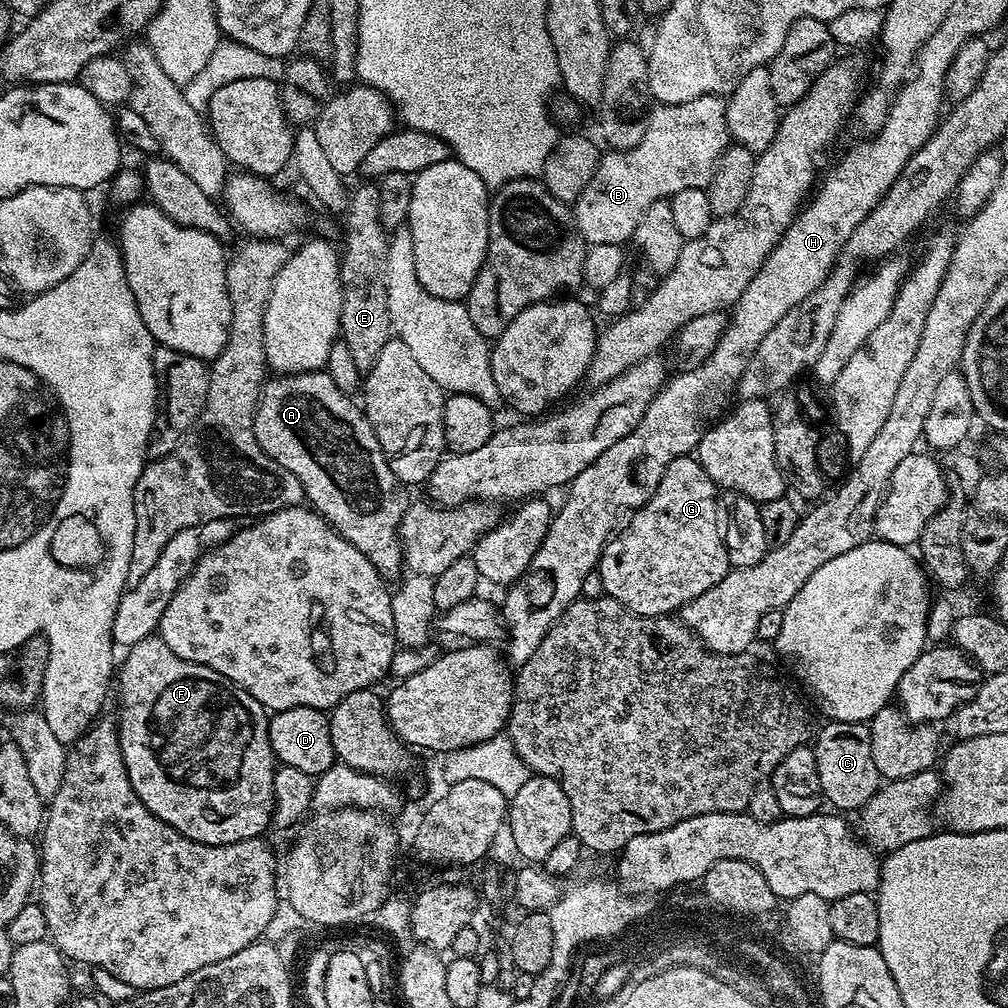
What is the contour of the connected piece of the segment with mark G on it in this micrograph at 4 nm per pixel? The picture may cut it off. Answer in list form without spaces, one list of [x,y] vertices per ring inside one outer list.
[[[686,455],[670,462],[650,502],[627,517],[626,523],[609,539],[600,555],[598,571],[605,593],[639,616],[666,616],[698,598],[698,594],[706,594],[710,586],[722,582],[730,565],[727,547],[718,530],[718,508],[718,485],[706,470],[702,470],[699,459]]]

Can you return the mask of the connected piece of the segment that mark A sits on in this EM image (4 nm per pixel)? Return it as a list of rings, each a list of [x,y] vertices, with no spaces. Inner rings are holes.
[[[326,370],[276,374],[265,379],[260,390],[252,429],[263,452],[302,482],[307,503],[362,550],[381,576],[399,577],[404,568],[400,523],[410,497],[390,470],[361,405],[352,399],[334,386],[334,378]]]

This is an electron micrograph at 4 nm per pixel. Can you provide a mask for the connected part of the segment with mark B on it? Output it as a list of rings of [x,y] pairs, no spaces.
[[[703,96],[681,104],[656,104],[648,112],[646,134],[638,146],[627,152],[608,150],[601,155],[594,178],[586,182],[586,190],[571,205],[572,218],[585,245],[627,245],[635,237],[638,222],[646,214],[646,206],[671,198],[678,190],[707,189],[714,166],[730,143],[727,128],[727,106],[724,96]]]

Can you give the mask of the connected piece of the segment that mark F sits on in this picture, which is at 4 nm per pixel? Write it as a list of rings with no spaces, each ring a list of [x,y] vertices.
[[[158,634],[142,638],[126,654],[124,665],[118,668],[118,731],[134,794],[142,798],[150,814],[194,842],[222,846],[263,837],[272,824],[274,774],[278,767],[268,737],[269,713],[245,688],[218,674],[218,670],[178,658]]]

